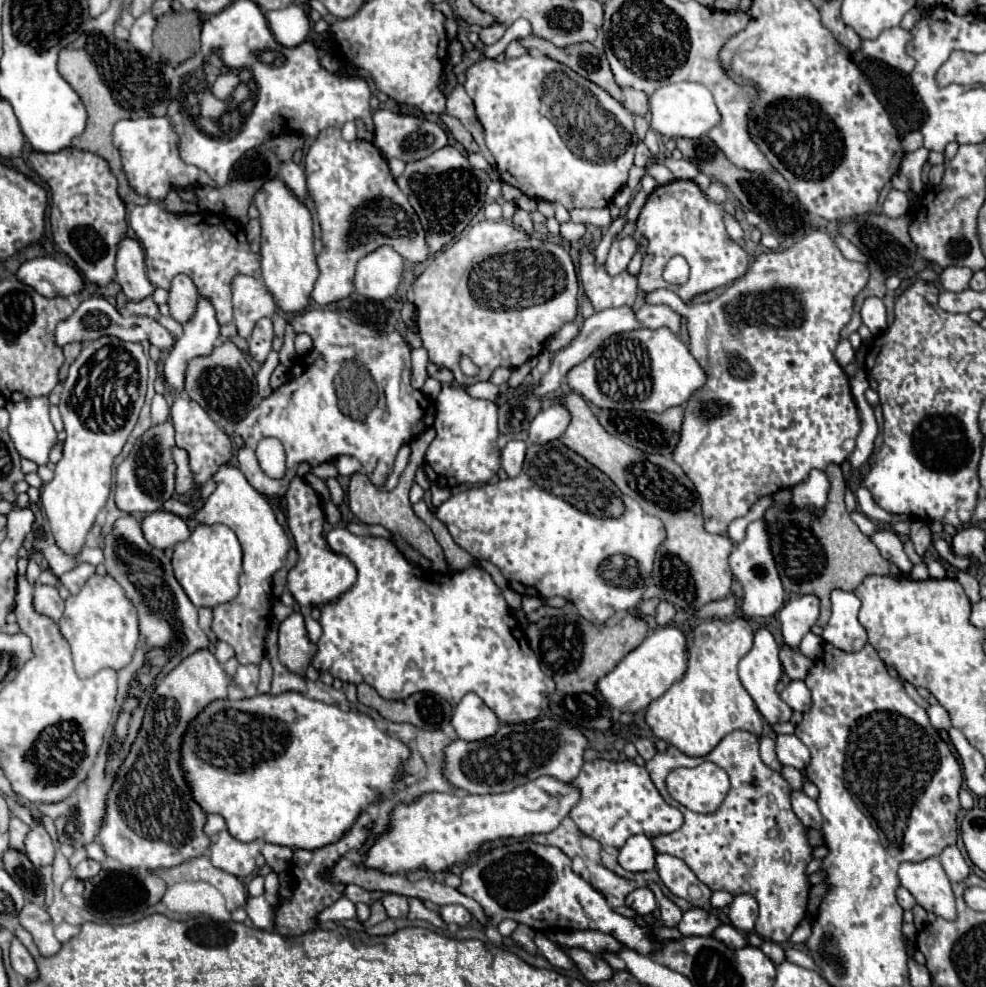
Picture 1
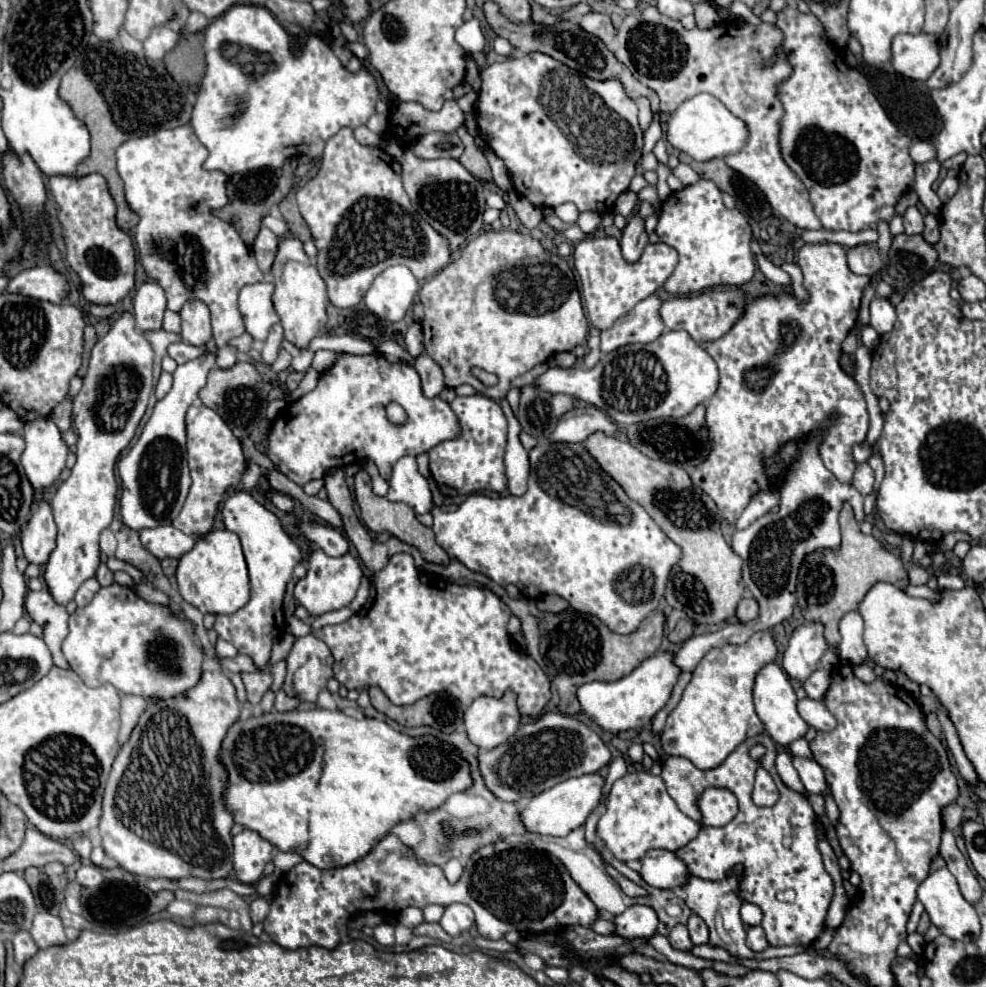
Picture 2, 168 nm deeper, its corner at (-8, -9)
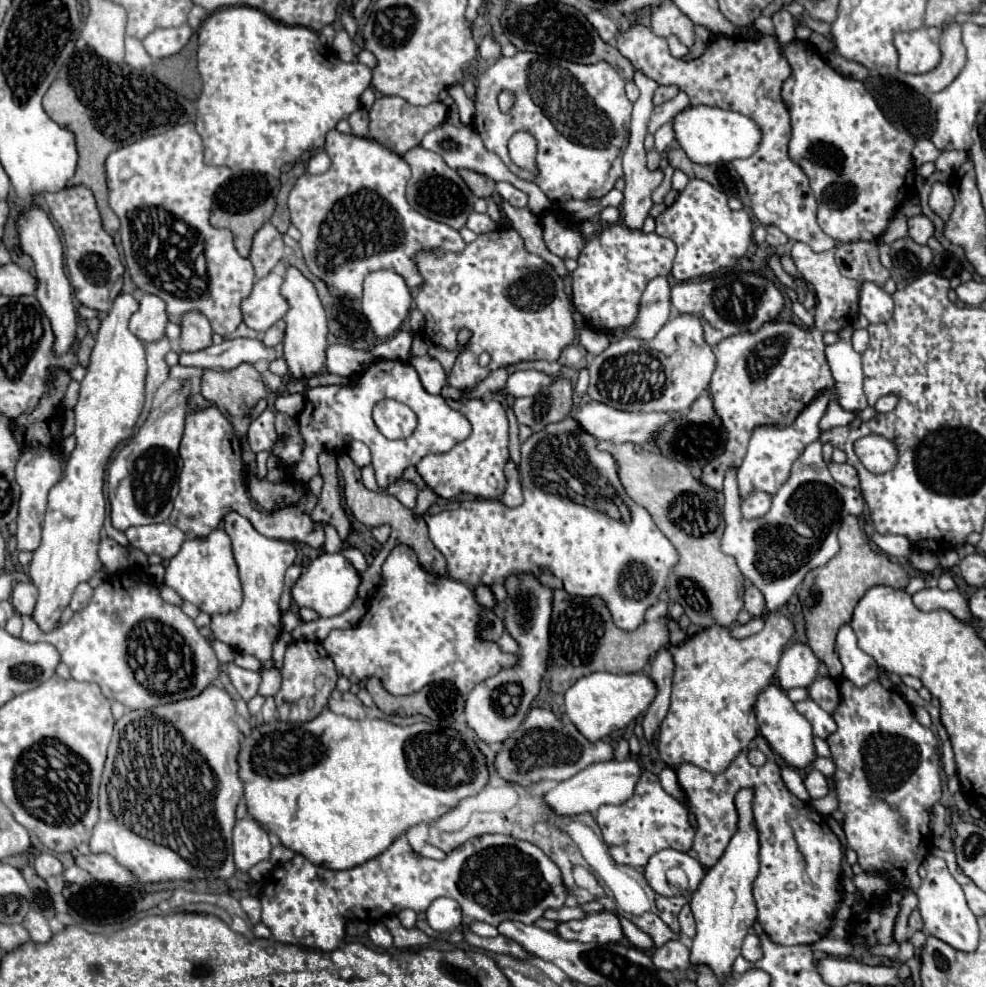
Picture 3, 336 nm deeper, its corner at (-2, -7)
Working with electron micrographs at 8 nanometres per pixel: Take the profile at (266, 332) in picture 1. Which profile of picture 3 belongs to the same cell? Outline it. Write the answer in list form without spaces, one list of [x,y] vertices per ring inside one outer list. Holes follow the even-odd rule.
[[[277,321],[273,327],[269,327],[265,333],[263,333],[263,343],[267,347],[273,347],[277,343],[283,343],[283,333],[285,333],[285,321]]]

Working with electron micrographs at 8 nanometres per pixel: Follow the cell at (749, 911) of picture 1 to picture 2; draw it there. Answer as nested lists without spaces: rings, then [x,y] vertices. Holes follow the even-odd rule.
[[[753,925],[747,929],[747,945],[753,949],[753,951],[763,951],[769,943],[765,939],[765,933],[759,925]]]

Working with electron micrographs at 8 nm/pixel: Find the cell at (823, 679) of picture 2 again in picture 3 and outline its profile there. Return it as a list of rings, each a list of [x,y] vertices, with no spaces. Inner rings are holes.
[[[817,679],[809,689],[809,697],[819,705],[823,707],[827,713],[835,713],[837,705],[839,705],[839,689],[835,689],[835,683],[833,679]]]

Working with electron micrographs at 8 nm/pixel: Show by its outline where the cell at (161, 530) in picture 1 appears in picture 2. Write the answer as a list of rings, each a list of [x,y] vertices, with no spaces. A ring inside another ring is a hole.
[[[161,525],[155,529],[143,529],[141,543],[157,557],[157,559],[179,559],[187,551],[193,549],[195,537],[185,535],[183,531],[175,529],[173,525]]]

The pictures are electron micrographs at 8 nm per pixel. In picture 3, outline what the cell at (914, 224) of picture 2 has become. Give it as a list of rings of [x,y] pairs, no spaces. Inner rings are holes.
[[[917,215],[917,217],[909,219],[909,235],[915,243],[927,245],[927,241],[933,237],[933,233],[935,233],[935,227],[925,215]]]

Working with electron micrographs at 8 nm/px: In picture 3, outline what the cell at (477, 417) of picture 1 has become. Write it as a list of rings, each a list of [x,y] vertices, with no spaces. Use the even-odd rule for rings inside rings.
[[[447,399],[447,403],[469,419],[469,423],[473,425],[473,433],[469,435],[469,439],[457,443],[449,453],[423,457],[415,467],[417,473],[443,499],[451,499],[461,493],[469,493],[479,499],[499,499],[507,487],[503,469],[509,461],[509,423],[503,405],[495,399]]]

